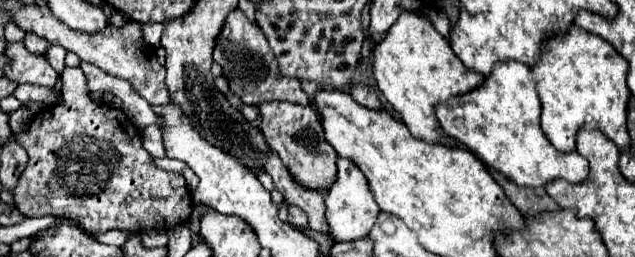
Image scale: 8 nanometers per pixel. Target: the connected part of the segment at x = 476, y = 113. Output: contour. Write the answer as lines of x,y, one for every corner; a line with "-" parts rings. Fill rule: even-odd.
498,62
480,90
456,96
436,106
442,130
474,152
488,168
504,174
522,188
542,188
558,178
582,184
588,178
588,162
578,154
556,150
540,130
540,96
536,78
522,62

